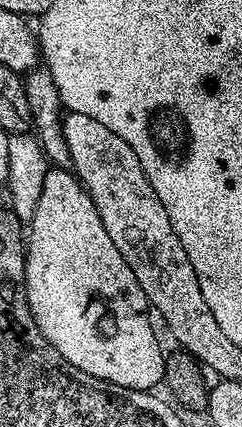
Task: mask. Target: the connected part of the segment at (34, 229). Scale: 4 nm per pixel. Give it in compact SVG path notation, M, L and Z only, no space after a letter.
M54 166L49 169L43 182L43 193L40 194L40 200L36 204L35 214L33 214L28 223L28 239L25 241L26 246L26 301L32 310L32 318L36 322L36 326L40 330L40 334L44 334L44 338L52 346L56 346L56 350L60 350L60 354L68 362L72 362L72 366L76 366L80 370L84 370L84 374L92 374L101 380L112 382L116 386L124 386L128 390L140 390L141 392L150 392L157 384L161 385L164 380L164 366L166 365L166 356L162 348L158 345L158 336L154 333L154 328L150 325L150 316L148 311L148 303L145 298L144 291L141 290L139 282L137 282L132 270L129 269L128 262L124 260L119 250L116 250L115 243L108 236L108 231L104 228L101 216L97 212L93 198L84 190L83 183L75 176L73 171L67 170L62 166Z

